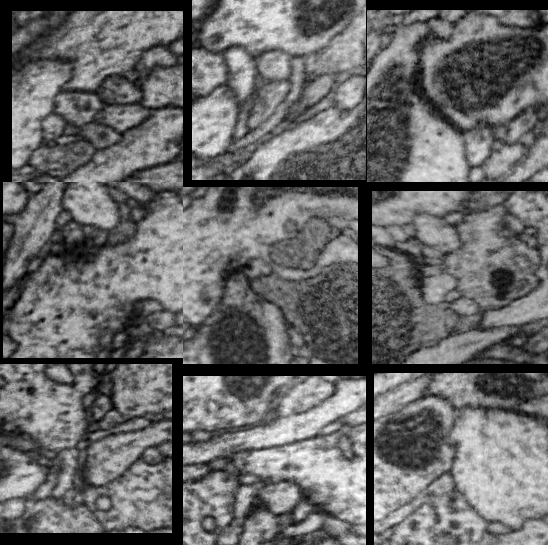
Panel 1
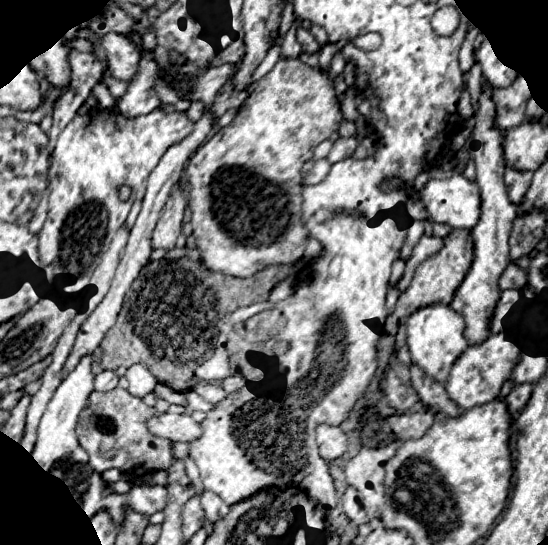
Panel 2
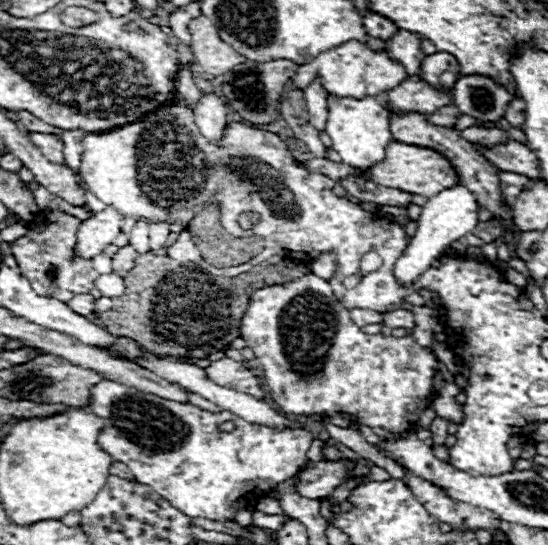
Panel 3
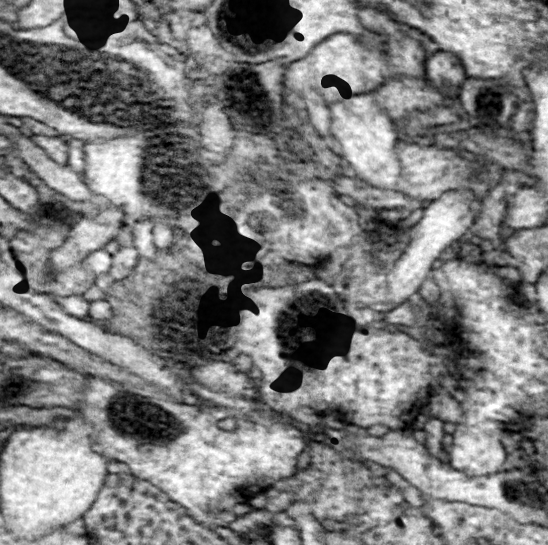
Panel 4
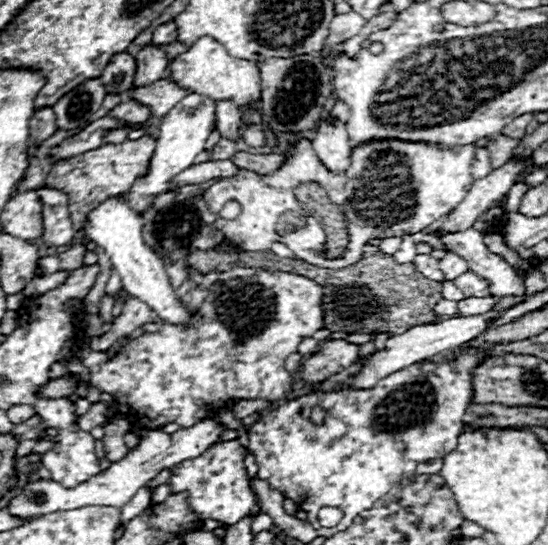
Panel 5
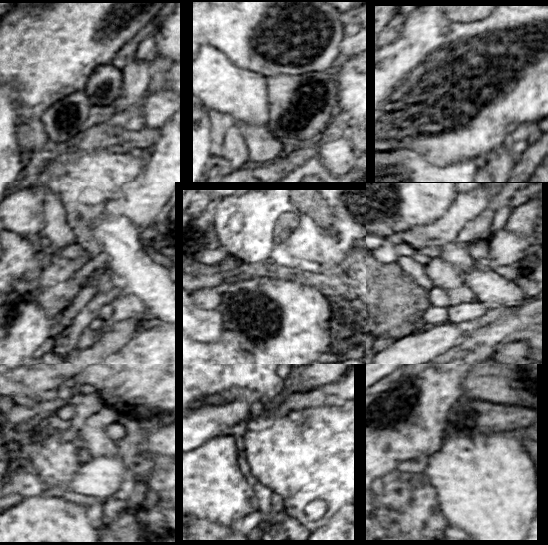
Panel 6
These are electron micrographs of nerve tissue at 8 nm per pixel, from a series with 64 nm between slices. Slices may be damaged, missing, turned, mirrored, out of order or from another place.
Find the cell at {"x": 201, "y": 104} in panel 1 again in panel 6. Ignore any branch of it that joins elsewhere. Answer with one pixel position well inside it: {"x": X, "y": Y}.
{"x": 143, "y": 199}

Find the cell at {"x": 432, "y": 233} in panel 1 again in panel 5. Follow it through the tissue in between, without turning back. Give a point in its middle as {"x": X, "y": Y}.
{"x": 503, "y": 280}

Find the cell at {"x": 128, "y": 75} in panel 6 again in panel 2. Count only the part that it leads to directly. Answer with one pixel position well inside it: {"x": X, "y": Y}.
{"x": 528, "y": 370}

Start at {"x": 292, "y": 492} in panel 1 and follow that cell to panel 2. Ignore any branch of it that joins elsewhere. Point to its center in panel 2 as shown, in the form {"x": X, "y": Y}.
{"x": 139, "y": 98}

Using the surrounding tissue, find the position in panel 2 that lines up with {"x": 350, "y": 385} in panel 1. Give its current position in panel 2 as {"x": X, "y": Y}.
{"x": 147, "y": 249}

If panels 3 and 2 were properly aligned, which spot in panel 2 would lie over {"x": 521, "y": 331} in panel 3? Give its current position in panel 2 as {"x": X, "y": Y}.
{"x": 431, "y": 53}

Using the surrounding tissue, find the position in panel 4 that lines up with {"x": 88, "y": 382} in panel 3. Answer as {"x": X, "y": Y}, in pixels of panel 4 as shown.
{"x": 85, "y": 386}

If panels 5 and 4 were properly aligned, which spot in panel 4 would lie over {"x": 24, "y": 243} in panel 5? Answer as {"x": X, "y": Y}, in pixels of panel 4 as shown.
{"x": 517, "y": 235}

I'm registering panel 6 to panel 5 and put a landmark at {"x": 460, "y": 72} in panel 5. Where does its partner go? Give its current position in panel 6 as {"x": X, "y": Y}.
{"x": 464, "y": 72}

